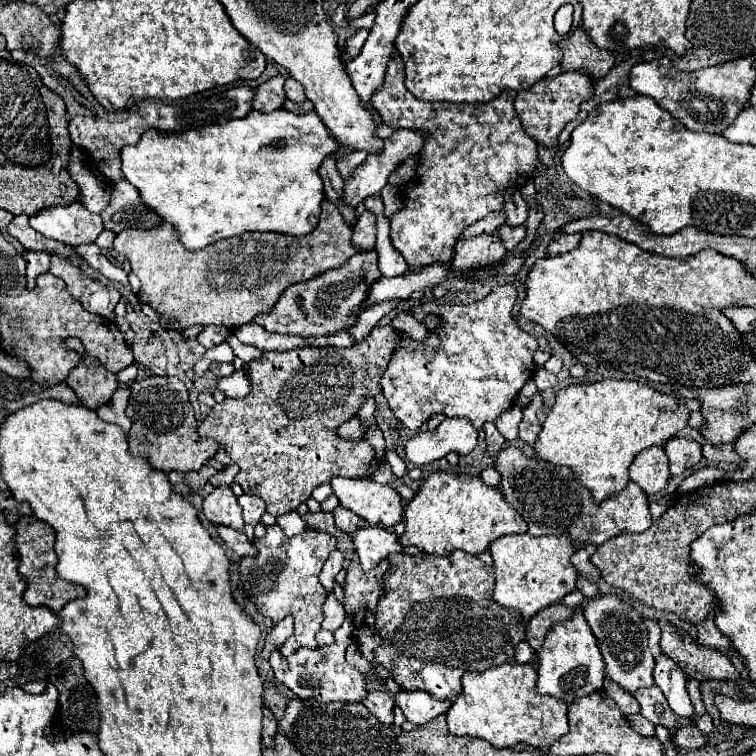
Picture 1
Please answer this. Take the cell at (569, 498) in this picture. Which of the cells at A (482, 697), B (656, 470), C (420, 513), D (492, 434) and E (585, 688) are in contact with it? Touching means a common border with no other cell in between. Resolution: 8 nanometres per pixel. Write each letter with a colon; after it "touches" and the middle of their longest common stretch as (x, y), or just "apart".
A: apart
B: touches (639, 486)
C: touches (514, 508)
D: touches (501, 447)
E: apart

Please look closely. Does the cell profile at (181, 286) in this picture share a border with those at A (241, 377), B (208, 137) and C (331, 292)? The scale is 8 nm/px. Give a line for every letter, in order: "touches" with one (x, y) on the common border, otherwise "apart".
A: apart
B: touches (244, 232)
C: touches (305, 281)

